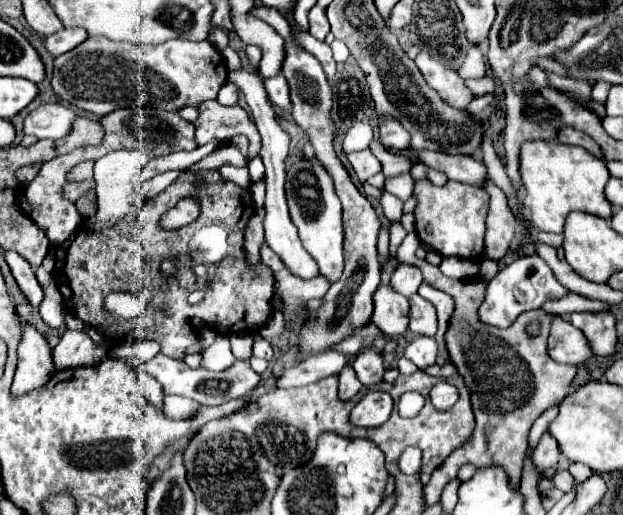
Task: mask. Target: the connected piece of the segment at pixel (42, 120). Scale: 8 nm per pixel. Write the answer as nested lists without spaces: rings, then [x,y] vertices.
[[[41,104],[23,122],[23,132],[37,138],[61,138],[69,132],[75,112],[61,104]]]

